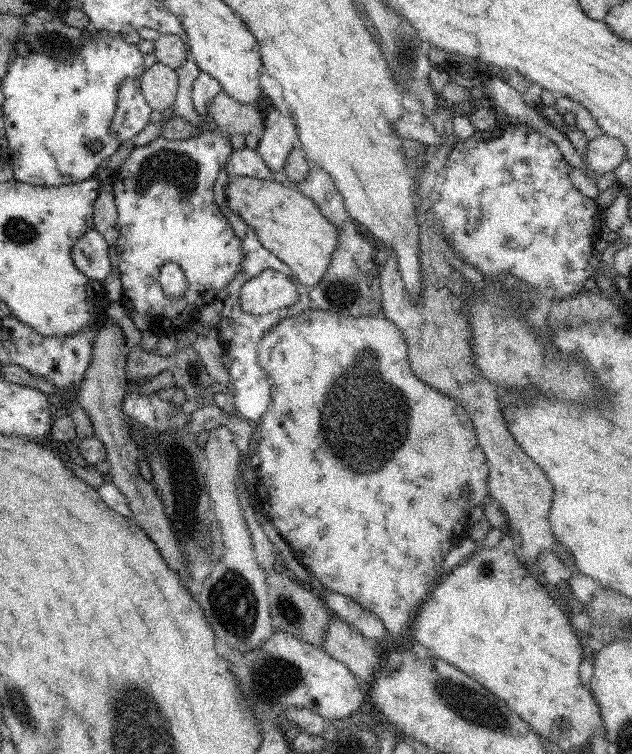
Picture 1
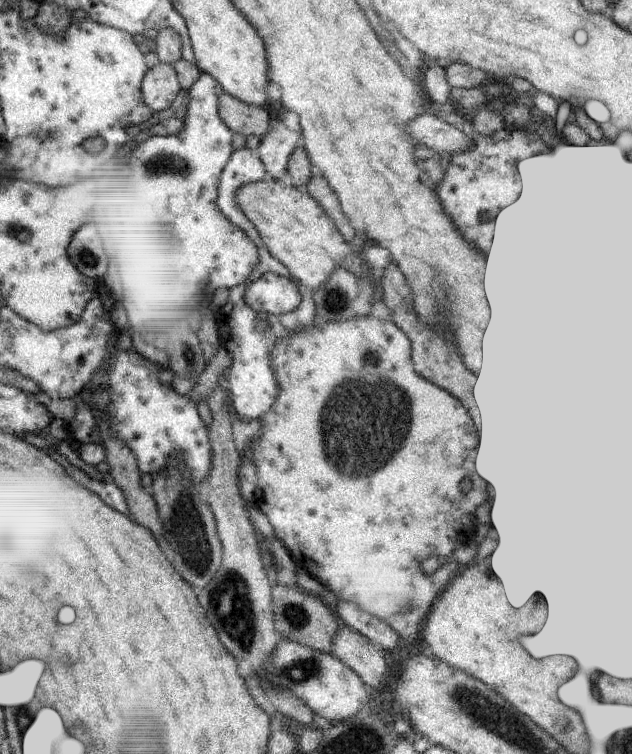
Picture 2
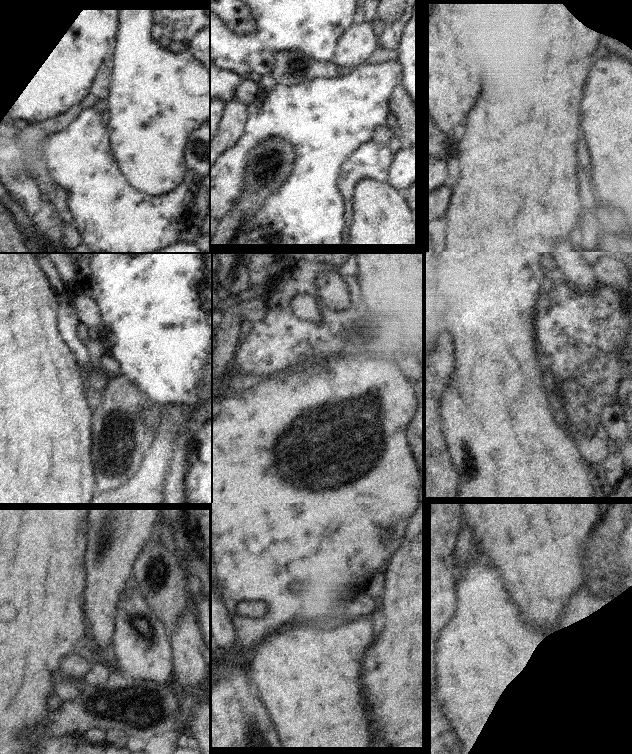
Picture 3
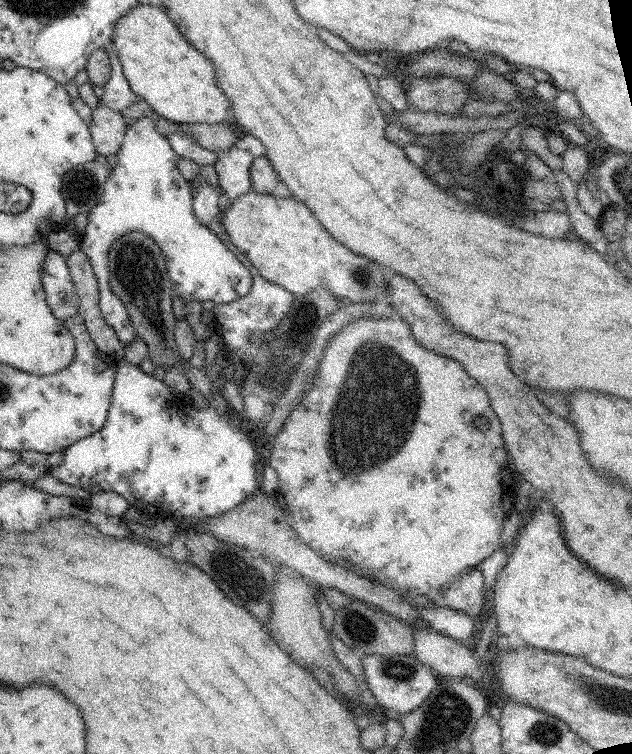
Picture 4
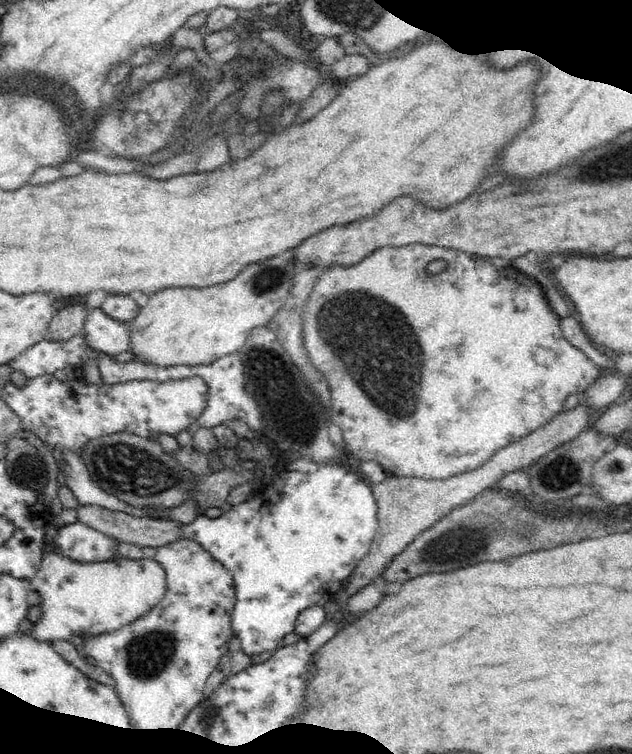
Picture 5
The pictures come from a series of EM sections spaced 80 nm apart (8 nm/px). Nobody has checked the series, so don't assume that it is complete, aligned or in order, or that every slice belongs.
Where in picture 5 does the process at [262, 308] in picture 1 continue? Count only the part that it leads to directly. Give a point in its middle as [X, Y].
[66, 416]

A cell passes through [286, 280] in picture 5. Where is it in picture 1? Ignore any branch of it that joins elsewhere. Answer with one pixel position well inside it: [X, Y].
[287, 223]

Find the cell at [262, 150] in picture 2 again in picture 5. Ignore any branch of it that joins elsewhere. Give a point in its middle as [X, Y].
[101, 332]

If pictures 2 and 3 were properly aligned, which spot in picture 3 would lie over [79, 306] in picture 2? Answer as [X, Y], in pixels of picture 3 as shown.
[165, 189]

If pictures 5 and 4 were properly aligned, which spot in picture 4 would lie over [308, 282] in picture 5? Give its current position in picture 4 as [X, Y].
[391, 318]

